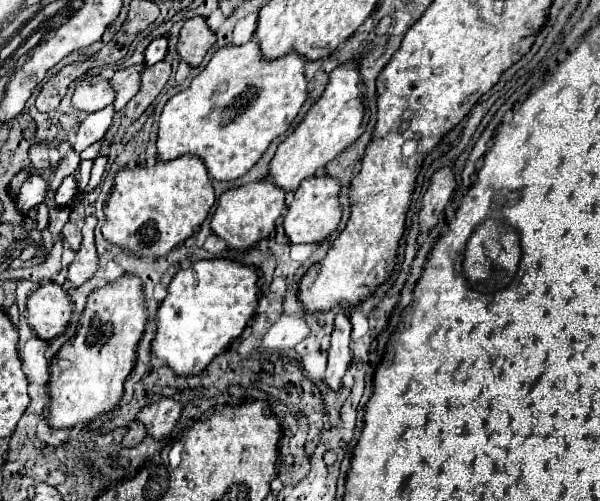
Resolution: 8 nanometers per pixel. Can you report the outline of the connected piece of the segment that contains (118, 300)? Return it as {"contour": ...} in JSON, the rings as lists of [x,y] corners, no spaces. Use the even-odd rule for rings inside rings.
{"contour":[[[122,274],[116,282],[96,288],[80,316],[76,336],[50,362],[48,424],[68,428],[110,414],[124,396],[124,382],[136,362],[136,348],[148,322],[142,280]]]}

